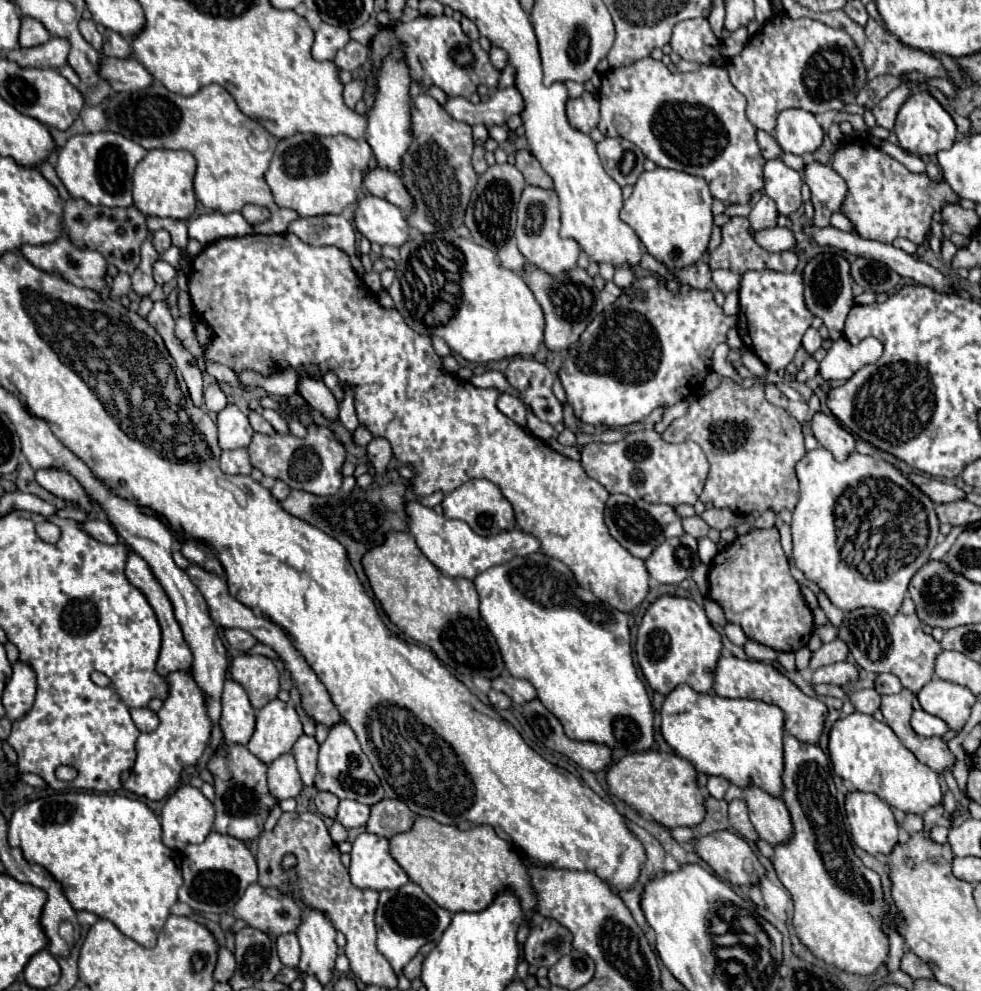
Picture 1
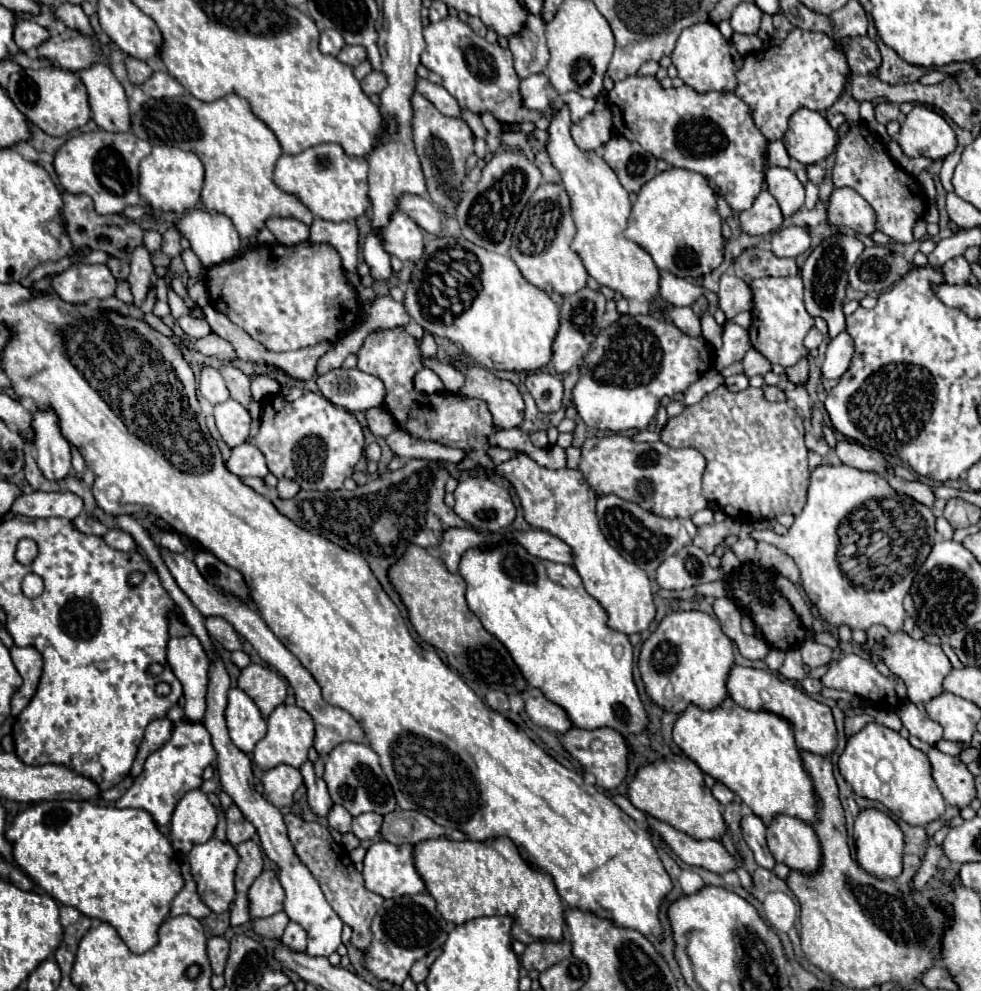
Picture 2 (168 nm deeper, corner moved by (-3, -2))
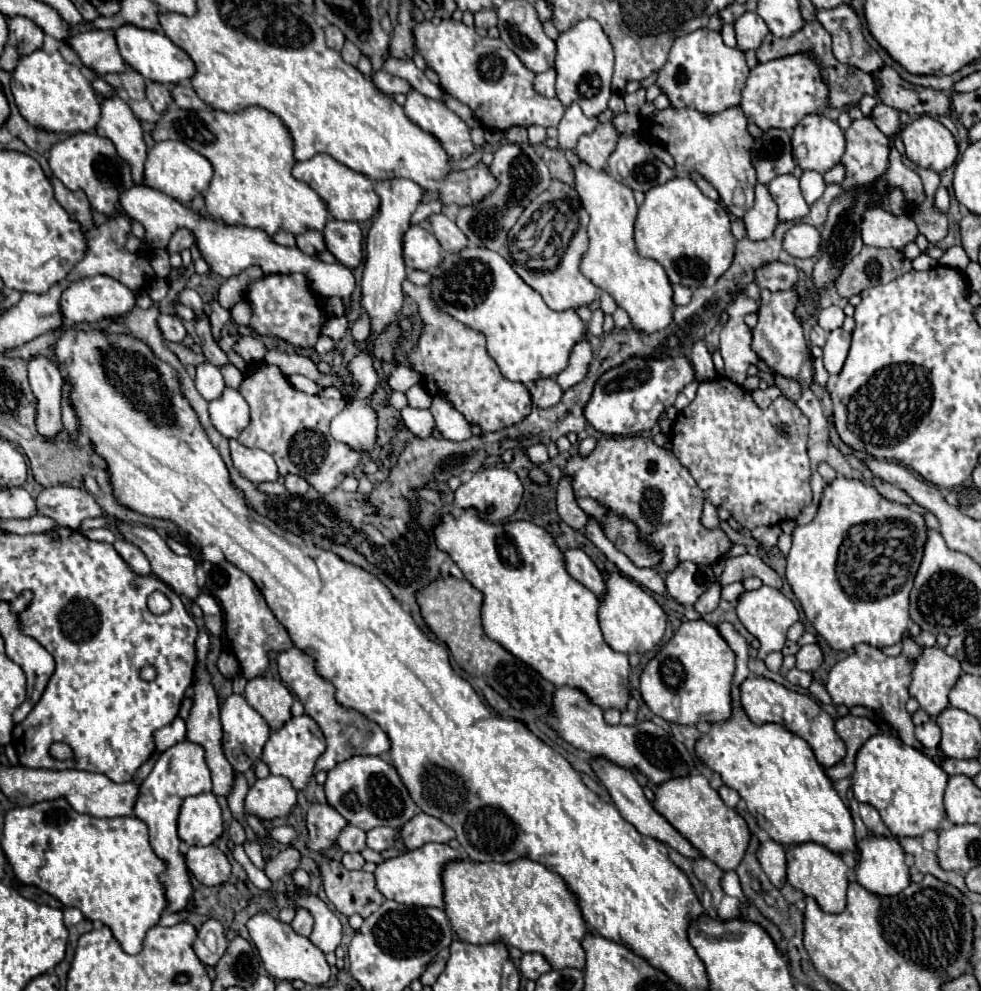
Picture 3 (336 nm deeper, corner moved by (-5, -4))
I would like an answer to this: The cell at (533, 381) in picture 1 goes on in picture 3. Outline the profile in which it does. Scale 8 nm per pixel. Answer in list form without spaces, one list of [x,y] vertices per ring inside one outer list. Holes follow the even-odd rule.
[[[542,378],[530,386],[530,396],[538,408],[552,408],[562,398],[562,388],[554,378]]]

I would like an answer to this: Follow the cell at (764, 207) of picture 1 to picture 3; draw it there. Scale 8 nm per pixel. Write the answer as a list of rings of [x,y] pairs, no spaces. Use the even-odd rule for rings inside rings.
[[[764,184],[756,186],[756,200],[754,206],[744,214],[742,222],[746,226],[750,240],[766,240],[774,234],[774,228],[778,226],[778,206],[772,200],[768,188]]]

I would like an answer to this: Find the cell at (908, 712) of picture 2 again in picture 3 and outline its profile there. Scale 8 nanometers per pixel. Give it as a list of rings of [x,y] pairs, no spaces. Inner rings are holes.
[[[928,720],[920,726],[916,726],[916,738],[926,746],[926,748],[936,748],[940,744],[940,728],[934,720]]]

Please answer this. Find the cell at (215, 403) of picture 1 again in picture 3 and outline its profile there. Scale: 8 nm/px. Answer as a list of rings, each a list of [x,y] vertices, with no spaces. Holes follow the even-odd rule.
[[[204,362],[196,368],[196,390],[202,394],[204,400],[218,400],[218,396],[222,396],[224,392],[224,378],[222,372],[212,366],[210,362]]]

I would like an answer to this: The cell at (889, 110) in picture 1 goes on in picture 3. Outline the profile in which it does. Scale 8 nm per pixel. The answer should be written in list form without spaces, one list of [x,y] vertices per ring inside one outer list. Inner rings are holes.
[[[882,102],[876,104],[876,108],[872,110],[872,116],[874,124],[886,134],[886,136],[894,136],[900,128],[900,120],[898,120],[898,110],[896,108],[890,108]]]

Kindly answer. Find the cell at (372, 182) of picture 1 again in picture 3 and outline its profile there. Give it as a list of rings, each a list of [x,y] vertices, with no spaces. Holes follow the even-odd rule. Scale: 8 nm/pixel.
[[[432,214],[428,216],[428,222],[430,222],[430,232],[436,236],[436,240],[446,252],[460,252],[466,246],[466,236],[448,216]]]

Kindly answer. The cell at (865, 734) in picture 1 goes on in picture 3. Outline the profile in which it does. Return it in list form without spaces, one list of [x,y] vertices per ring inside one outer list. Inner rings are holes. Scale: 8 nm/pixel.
[[[876,734],[868,738],[856,754],[852,790],[858,802],[872,804],[894,836],[922,836],[926,830],[938,830],[944,820],[944,788],[948,774],[928,756],[906,746],[898,736]]]

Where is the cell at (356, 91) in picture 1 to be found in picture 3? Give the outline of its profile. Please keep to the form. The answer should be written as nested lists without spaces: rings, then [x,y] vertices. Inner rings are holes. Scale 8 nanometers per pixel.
[[[382,70],[374,72],[372,82],[374,82],[374,86],[376,86],[382,94],[386,94],[386,96],[392,96],[392,94],[396,94],[396,92],[404,92],[404,94],[410,92],[410,84],[408,84],[406,80],[398,78],[398,76],[392,76],[392,74],[388,74],[388,72],[382,72]]]

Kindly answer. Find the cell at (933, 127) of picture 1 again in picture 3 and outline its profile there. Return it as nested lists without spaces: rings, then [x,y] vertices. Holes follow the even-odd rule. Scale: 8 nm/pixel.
[[[926,114],[902,130],[902,142],[910,162],[934,172],[942,172],[944,168],[952,166],[958,156],[952,132]]]

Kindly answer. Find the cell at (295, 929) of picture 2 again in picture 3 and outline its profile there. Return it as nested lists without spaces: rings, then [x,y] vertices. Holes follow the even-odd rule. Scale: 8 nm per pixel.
[[[298,908],[298,910],[296,910],[296,918],[292,920],[290,926],[292,926],[294,932],[298,932],[300,936],[310,936],[310,932],[312,932],[312,924],[314,924],[314,920],[312,920],[310,912],[304,910],[304,908]]]

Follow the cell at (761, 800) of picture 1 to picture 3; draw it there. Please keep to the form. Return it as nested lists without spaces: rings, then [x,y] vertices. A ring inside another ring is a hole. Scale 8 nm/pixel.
[[[802,842],[798,846],[788,846],[786,848],[786,874],[788,882],[804,892],[806,896],[816,898],[820,908],[824,912],[842,912],[846,906],[846,886],[848,886],[848,866],[844,864],[840,854],[830,852],[826,846],[818,842]]]

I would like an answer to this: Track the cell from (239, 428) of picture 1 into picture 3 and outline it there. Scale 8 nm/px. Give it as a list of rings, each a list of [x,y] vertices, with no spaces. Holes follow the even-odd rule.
[[[226,388],[222,398],[210,402],[212,424],[228,440],[238,438],[240,432],[250,424],[250,412],[244,396],[238,390]]]

